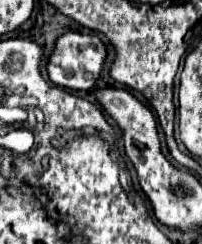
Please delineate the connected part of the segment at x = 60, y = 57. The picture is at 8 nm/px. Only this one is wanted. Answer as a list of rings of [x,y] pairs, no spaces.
[[[67,32],[57,40],[55,50],[47,64],[47,72],[49,72],[51,82],[61,88],[93,90],[101,76],[105,58],[107,58],[107,48],[95,34],[89,36],[89,34],[79,34],[79,32]]]

